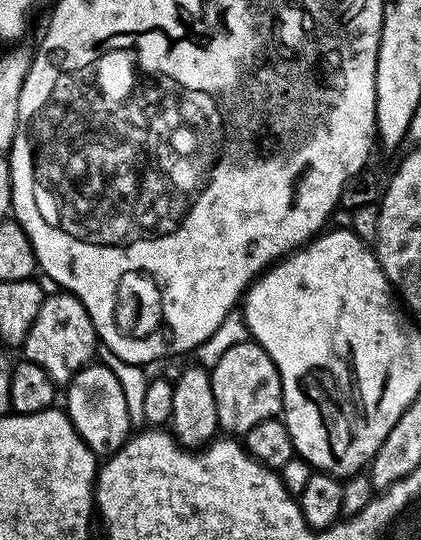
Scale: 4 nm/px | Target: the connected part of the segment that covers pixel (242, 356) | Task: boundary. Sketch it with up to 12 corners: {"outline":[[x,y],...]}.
{"outline":[[242,340],[210,373],[224,433],[246,437],[282,413],[283,383]]}

